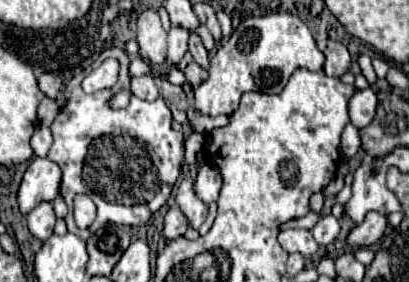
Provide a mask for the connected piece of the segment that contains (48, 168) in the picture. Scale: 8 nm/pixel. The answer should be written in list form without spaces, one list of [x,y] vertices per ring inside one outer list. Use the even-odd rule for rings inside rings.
[[[36,157],[20,183],[18,189],[18,207],[22,215],[28,215],[38,203],[42,201],[54,201],[58,197],[60,187],[60,167],[52,163],[50,159]]]

